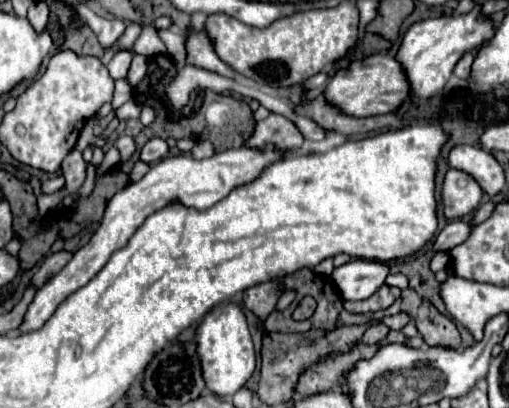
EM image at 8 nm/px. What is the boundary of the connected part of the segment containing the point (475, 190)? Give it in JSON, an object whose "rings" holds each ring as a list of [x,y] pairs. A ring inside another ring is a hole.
{"rings":[[[447,170],[443,178],[443,212],[447,220],[467,218],[483,198],[483,190],[479,184],[461,170]]]}

